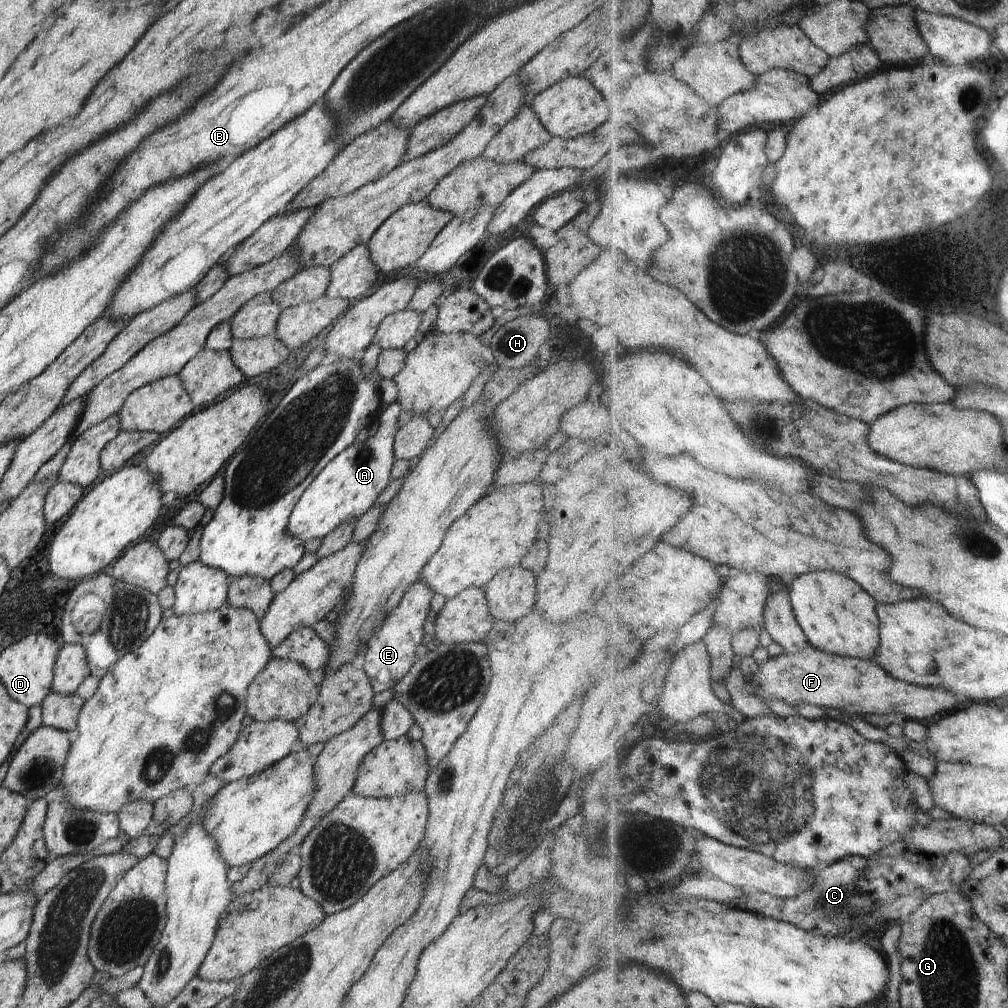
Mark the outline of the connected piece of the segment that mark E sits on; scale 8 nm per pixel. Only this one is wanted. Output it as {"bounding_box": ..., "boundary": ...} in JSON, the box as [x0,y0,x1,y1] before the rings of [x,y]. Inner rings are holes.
{"bounding_box":[359,580,434,695],"boundary":[[[416,580],[414,584],[410,584],[410,588],[406,590],[400,604],[384,618],[382,626],[378,630],[374,630],[372,638],[367,643],[367,654],[361,656],[359,664],[361,670],[364,670],[370,686],[374,688],[377,695],[398,684],[408,672],[413,668],[416,662],[416,649],[421,644],[424,637],[424,623],[431,610],[430,602],[434,596],[434,590],[430,586],[426,586],[422,580]]]}

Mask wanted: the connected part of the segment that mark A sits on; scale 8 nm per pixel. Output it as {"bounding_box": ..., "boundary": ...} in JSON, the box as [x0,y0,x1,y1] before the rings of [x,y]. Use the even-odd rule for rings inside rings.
{"bounding_box":[288,403,401,542],"boundary":[[[397,403],[386,405],[377,420],[374,436],[355,442],[346,451],[338,454],[326,468],[316,476],[298,500],[289,519],[288,534],[304,542],[322,540],[342,522],[364,516],[385,488],[392,482],[391,469],[395,462],[394,442],[398,429],[398,417],[401,412]]]}

